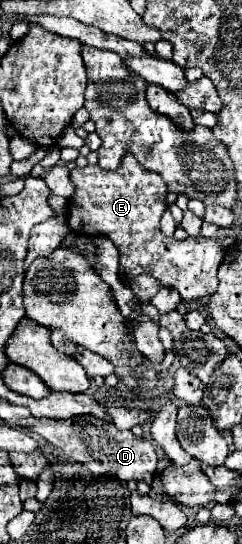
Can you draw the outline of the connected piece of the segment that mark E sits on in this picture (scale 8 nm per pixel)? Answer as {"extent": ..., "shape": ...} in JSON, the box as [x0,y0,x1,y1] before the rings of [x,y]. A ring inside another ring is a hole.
{"extent":[70,153,222,301],"shape":[[[126,153],[116,171],[102,169],[100,165],[76,167],[72,181],[76,195],[70,199],[70,229],[84,237],[108,237],[120,251],[120,265],[128,265],[120,273],[126,285],[132,283],[132,277],[146,273],[164,287],[178,289],[184,301],[208,297],[218,289],[216,271],[222,263],[222,247],[202,235],[184,241],[162,235],[158,221],[166,211],[166,181],[158,173],[146,171],[134,155]]]}

